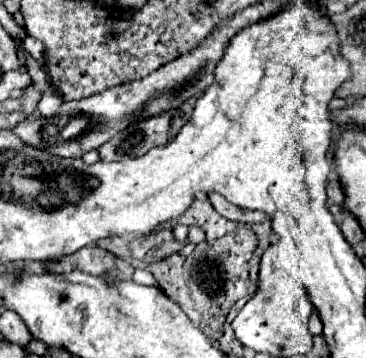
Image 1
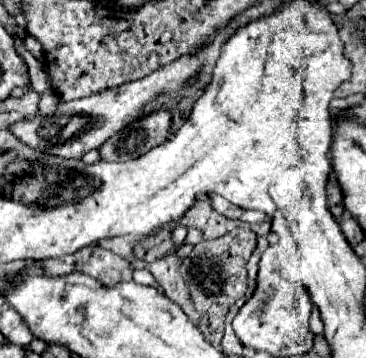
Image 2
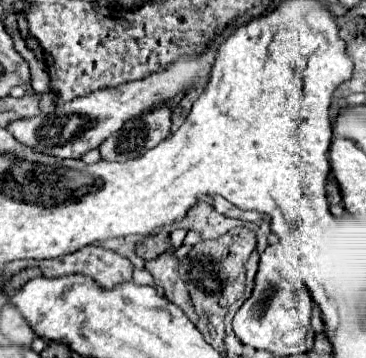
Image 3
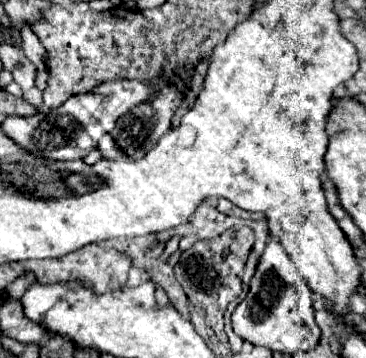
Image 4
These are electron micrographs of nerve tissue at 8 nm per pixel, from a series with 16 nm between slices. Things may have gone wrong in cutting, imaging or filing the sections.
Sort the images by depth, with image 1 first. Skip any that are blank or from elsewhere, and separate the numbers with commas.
1, 2, 3, 4

